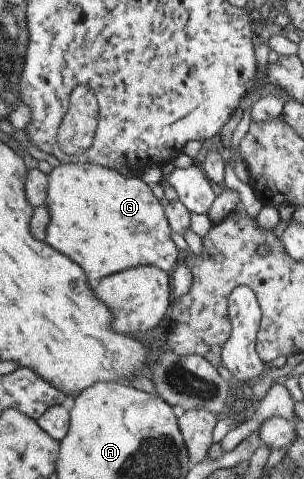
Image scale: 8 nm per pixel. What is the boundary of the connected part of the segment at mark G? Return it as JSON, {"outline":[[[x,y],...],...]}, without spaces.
{"outline":[[[89,163],[58,164],[47,176],[44,206],[49,217],[44,243],[78,264],[88,278],[88,284],[99,284],[102,278],[139,265],[151,265],[164,273],[177,264],[178,250],[170,239],[170,228],[163,214],[163,202],[156,200],[151,186],[138,176],[124,178],[122,174]]]}

